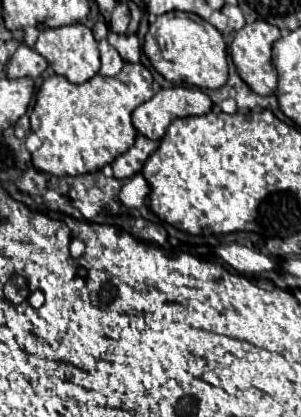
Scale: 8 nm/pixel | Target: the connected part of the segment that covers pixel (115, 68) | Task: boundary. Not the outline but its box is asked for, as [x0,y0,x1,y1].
[98,40,122,76]

